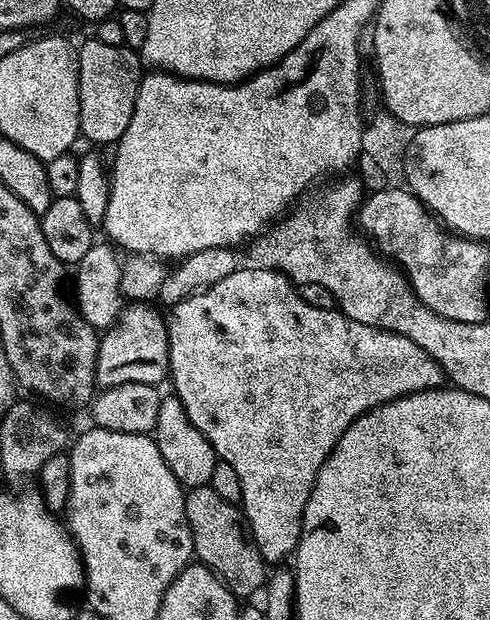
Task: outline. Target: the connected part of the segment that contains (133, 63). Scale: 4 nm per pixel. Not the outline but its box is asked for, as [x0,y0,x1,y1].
[79,38,142,145]

